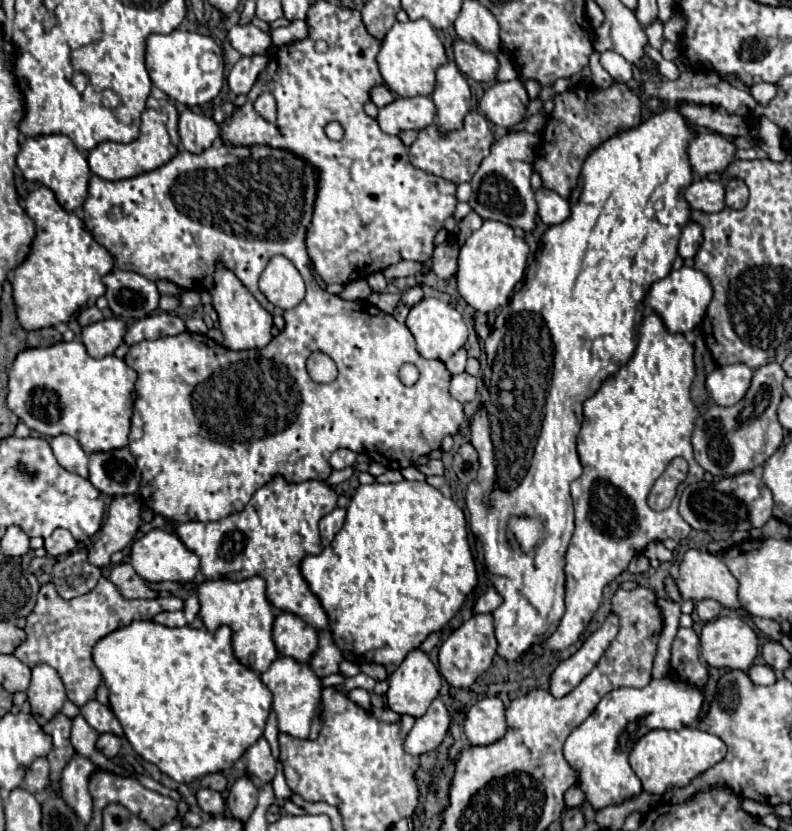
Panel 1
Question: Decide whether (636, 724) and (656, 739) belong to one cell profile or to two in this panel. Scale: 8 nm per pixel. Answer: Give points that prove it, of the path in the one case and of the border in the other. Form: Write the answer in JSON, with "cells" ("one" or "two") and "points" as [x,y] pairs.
{"cells":"two","points":[[643,791],[640,779],[634,774],[629,763],[629,755],[636,742],[642,736],[648,734],[650,730],[679,730],[684,726],[694,725]]}

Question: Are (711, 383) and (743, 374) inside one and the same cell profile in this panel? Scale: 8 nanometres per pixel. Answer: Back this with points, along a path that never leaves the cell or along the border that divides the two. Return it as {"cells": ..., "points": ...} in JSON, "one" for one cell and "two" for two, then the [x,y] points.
{"cells":"one","points":[[720,383],[727,380]]}

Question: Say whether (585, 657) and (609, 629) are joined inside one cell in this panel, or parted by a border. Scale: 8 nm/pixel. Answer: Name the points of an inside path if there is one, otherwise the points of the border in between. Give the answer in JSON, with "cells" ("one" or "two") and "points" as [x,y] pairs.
{"cells":"one","points":[[582,656]]}

